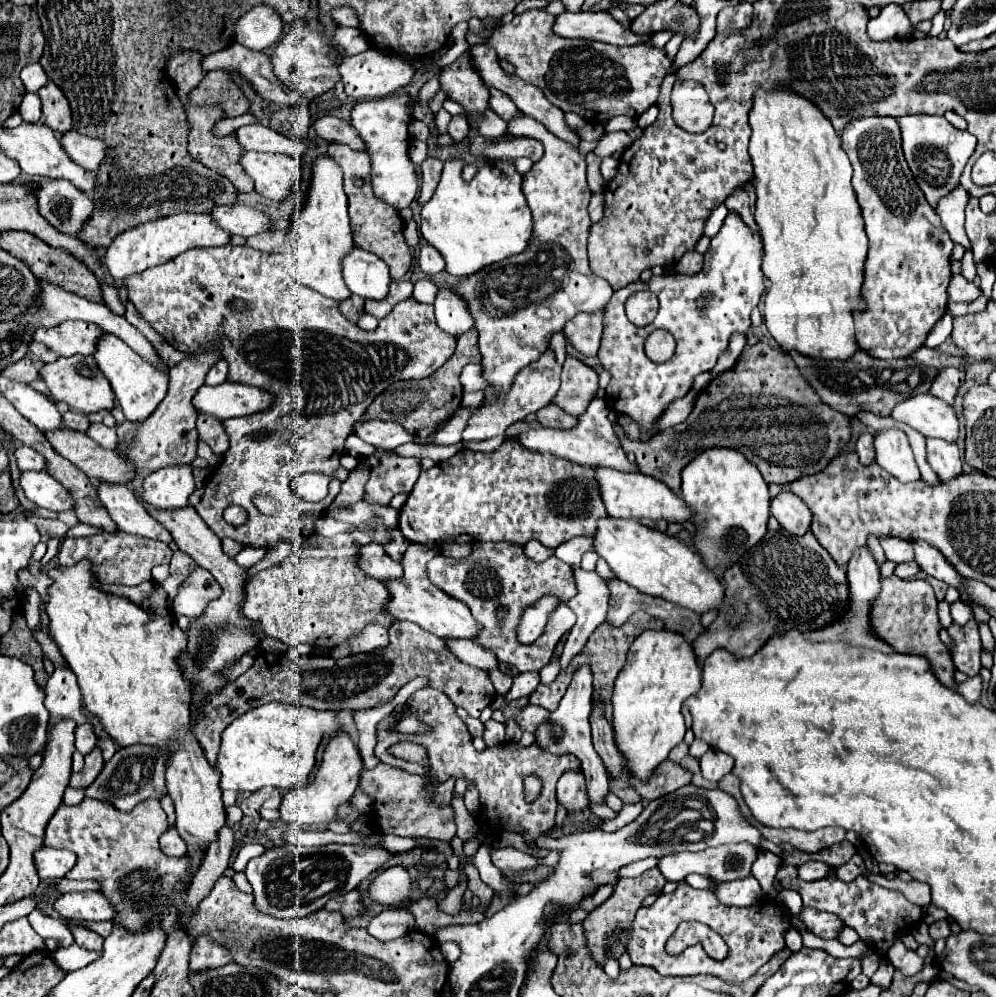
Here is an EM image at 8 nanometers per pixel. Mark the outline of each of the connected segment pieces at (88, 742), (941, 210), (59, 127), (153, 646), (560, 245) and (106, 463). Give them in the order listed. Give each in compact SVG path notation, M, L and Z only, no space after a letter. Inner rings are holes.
M82 723L80 727L76 727L76 749L82 755L88 755L96 745L96 735L94 735L94 727L90 723Z
M958 185L952 191L952 195L946 195L946 199L942 199L942 203L938 203L936 207L936 213L940 215L952 241L960 243L964 249L970 247L970 241L964 231L964 209L968 205L968 199L970 199L970 193L962 185Z
M48 81L48 85L44 85L38 91L40 99L42 99L42 115L44 115L44 123L48 127L52 127L56 133L66 133L72 129L72 111L70 111L70 103L66 99L66 95L62 93L60 87L56 87L56 83Z
M88 559L78 561L72 567L54 567L48 571L52 585L46 589L46 615L48 615L48 631L52 641L62 651L70 669L74 671L86 707L102 719L106 733L116 741L116 745L146 744L158 747L166 753L166 787L174 799L176 807L176 829L188 843L188 853L192 855L192 865L200 865L202 855L196 853L196 847L208 847L208 843L216 837L218 829L226 823L222 791L218 787L220 773L210 767L198 741L192 735L192 719L190 719L190 683L186 681L182 667L178 663L180 655L186 653L188 633L182 631L174 617L152 615L132 603L128 597L106 593L100 589L100 581L92 571Z
M528 115L508 123L504 135L532 137L542 141L546 149L542 161L534 163L530 173L522 179L522 193L534 219L532 237L522 253L462 277L452 287L456 295L468 303L470 315L474 317L474 329L478 331L478 347L482 353L482 377L490 383L494 395L498 397L506 395L514 377L548 349L548 341L556 331L562 331L562 327L582 311L594 313L602 309L614 293L610 283L588 269L586 239L590 231L590 217L586 209L592 191L586 183L584 155L580 155L570 143L550 135ZM496 279L502 283L516 281L518 285L516 293L512 293L516 307L510 311L494 309L486 299L486 291L492 283L496 283Z
M68 427L44 433L58 455L74 463L90 479L102 483L130 483L134 479L134 465L122 459L116 451L98 447L86 433L72 431Z

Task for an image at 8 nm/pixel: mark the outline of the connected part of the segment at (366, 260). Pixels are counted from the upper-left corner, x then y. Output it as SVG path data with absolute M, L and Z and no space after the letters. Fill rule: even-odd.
M352 247L342 259L342 275L348 289L362 299L384 299L388 295L388 267L376 255Z

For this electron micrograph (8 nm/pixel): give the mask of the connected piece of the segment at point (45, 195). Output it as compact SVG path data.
M40 179L38 183L40 215L44 215L44 219L50 221L58 231L66 235L76 235L94 209L92 199L66 179Z

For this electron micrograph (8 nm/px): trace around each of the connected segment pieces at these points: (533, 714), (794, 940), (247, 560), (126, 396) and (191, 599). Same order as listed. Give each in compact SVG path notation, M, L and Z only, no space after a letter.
M528 705L524 707L518 715L516 715L516 721L520 723L520 727L524 731L530 731L530 733L536 733L536 729L550 721L550 711L544 709L544 707L536 707L536 705Z
M792 923L788 925L788 929L784 931L784 939L786 939L786 947L790 951L798 951L802 947L802 933L800 929L796 929Z
M242 549L242 551L234 557L234 561L236 561L240 567L248 569L248 567L256 565L264 555L266 555L266 551L262 551L262 549Z
M112 333L100 335L94 359L98 363L98 369L110 381L114 397L128 421L146 419L146 415L150 415L150 411L154 411L154 407L158 407L158 403L164 399L168 389L168 375L156 371L150 363L146 363L138 353L134 353L122 339L114 337Z
M198 567L190 573L190 577L180 585L178 595L174 597L174 613L186 615L190 619L198 619L204 615L210 601L222 595L222 587L214 581L212 573Z

